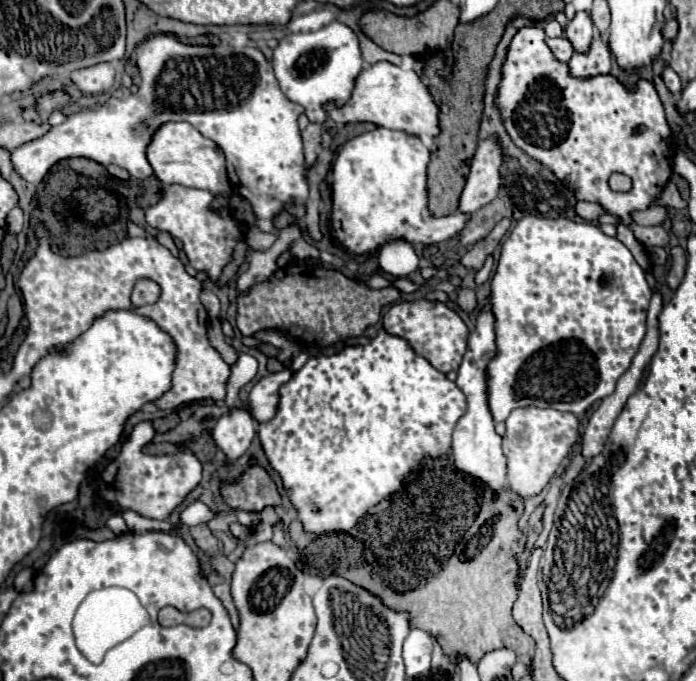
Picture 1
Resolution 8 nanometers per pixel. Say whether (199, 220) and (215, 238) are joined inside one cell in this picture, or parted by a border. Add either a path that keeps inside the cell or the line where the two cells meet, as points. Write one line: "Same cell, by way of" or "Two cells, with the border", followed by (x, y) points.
Same cell, by way of (209, 241)

